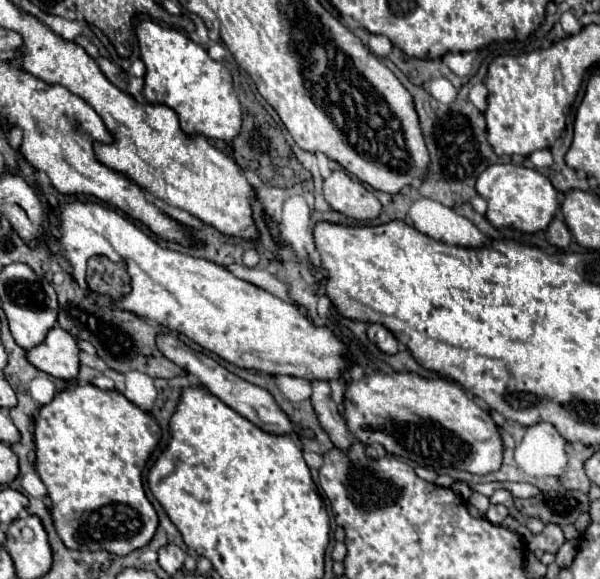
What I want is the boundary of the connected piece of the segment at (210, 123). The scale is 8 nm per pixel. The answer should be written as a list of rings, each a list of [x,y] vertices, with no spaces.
[[[142,21],[136,29],[142,61],[146,65],[144,97],[148,103],[168,105],[180,117],[184,133],[196,133],[208,139],[232,141],[240,133],[242,109],[232,87],[232,75],[228,69],[210,59],[208,53],[186,35],[176,29],[158,27],[154,21]]]

